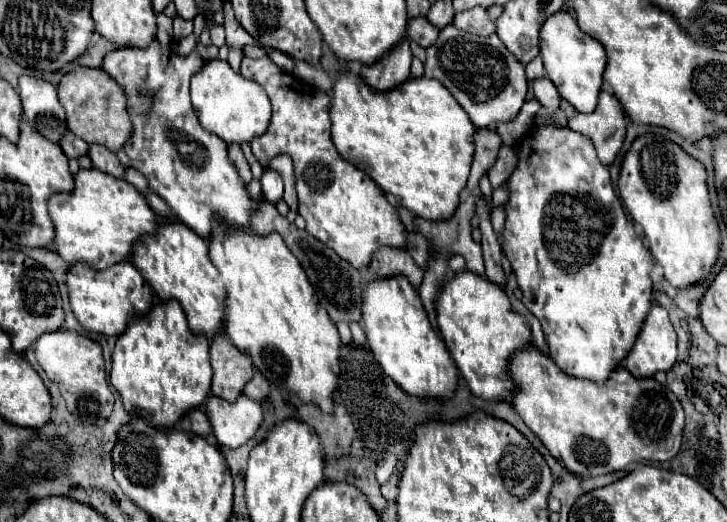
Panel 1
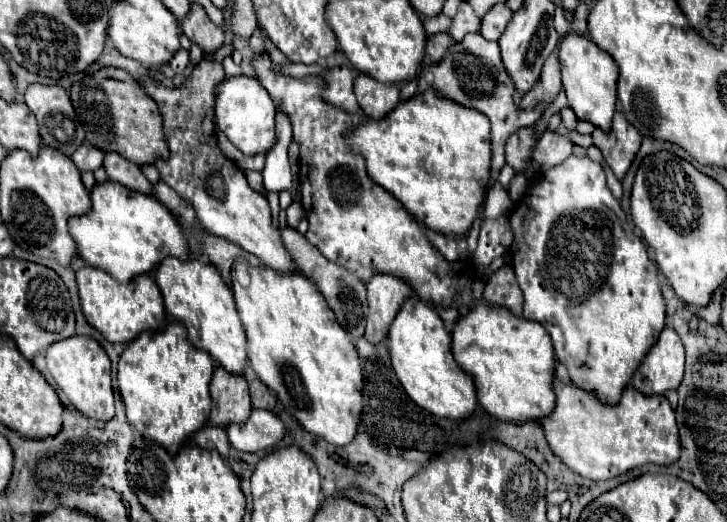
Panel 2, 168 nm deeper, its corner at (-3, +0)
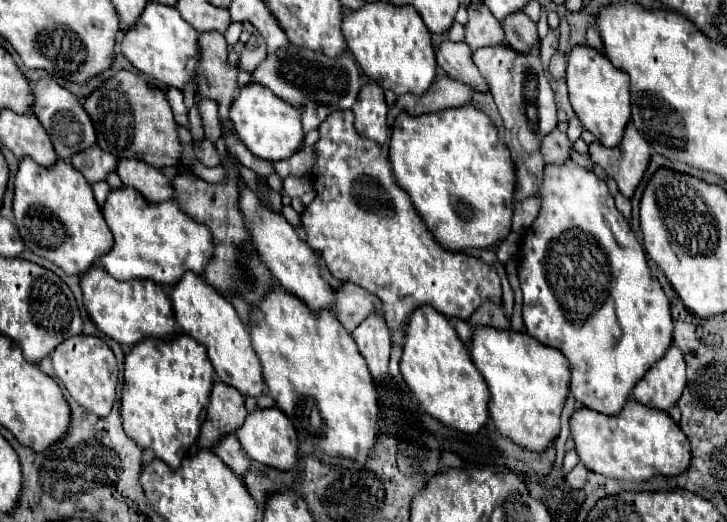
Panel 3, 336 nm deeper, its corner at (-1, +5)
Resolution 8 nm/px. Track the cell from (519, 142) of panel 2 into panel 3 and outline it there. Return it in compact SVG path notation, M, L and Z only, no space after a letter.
M554 129L550 135L544 137L542 141L542 155L544 155L544 161L552 163L552 165L560 165L560 163L566 163L570 159L570 149L572 149L572 143L568 139L566 133L562 133L560 129Z

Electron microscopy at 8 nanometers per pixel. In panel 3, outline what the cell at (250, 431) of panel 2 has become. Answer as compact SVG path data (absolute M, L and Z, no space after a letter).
M264 409L264 411L254 411L246 417L246 423L236 431L236 437L240 439L244 451L258 463L264 463L268 467L280 469L280 471L290 471L296 463L298 455L298 435L288 421L288 417L278 409Z

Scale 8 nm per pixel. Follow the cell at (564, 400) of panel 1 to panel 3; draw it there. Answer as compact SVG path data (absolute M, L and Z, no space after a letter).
M628 399L620 415L614 417L578 407L570 417L570 431L580 461L586 463L590 471L612 479L640 483L656 475L676 477L688 469L688 461L692 459L690 443L680 425L676 425L668 413L644 407L634 399Z

